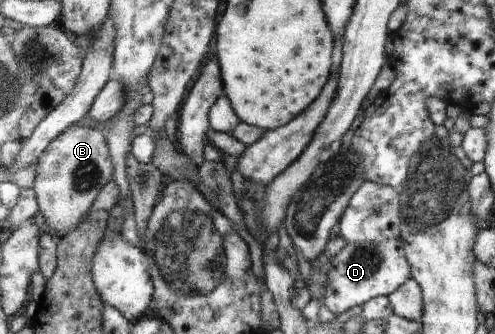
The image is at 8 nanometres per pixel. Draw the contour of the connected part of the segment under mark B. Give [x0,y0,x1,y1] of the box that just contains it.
[33,126,114,240]

